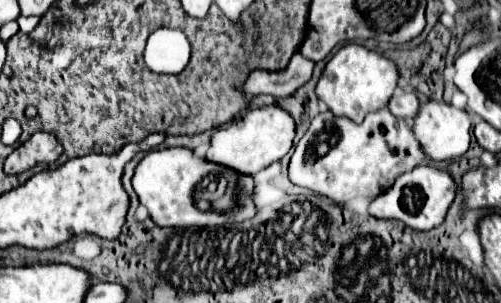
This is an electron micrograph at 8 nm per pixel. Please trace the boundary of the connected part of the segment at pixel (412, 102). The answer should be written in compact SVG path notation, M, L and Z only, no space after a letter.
M396 90L388 102L388 110L398 118L414 118L418 112L418 98L412 92Z

